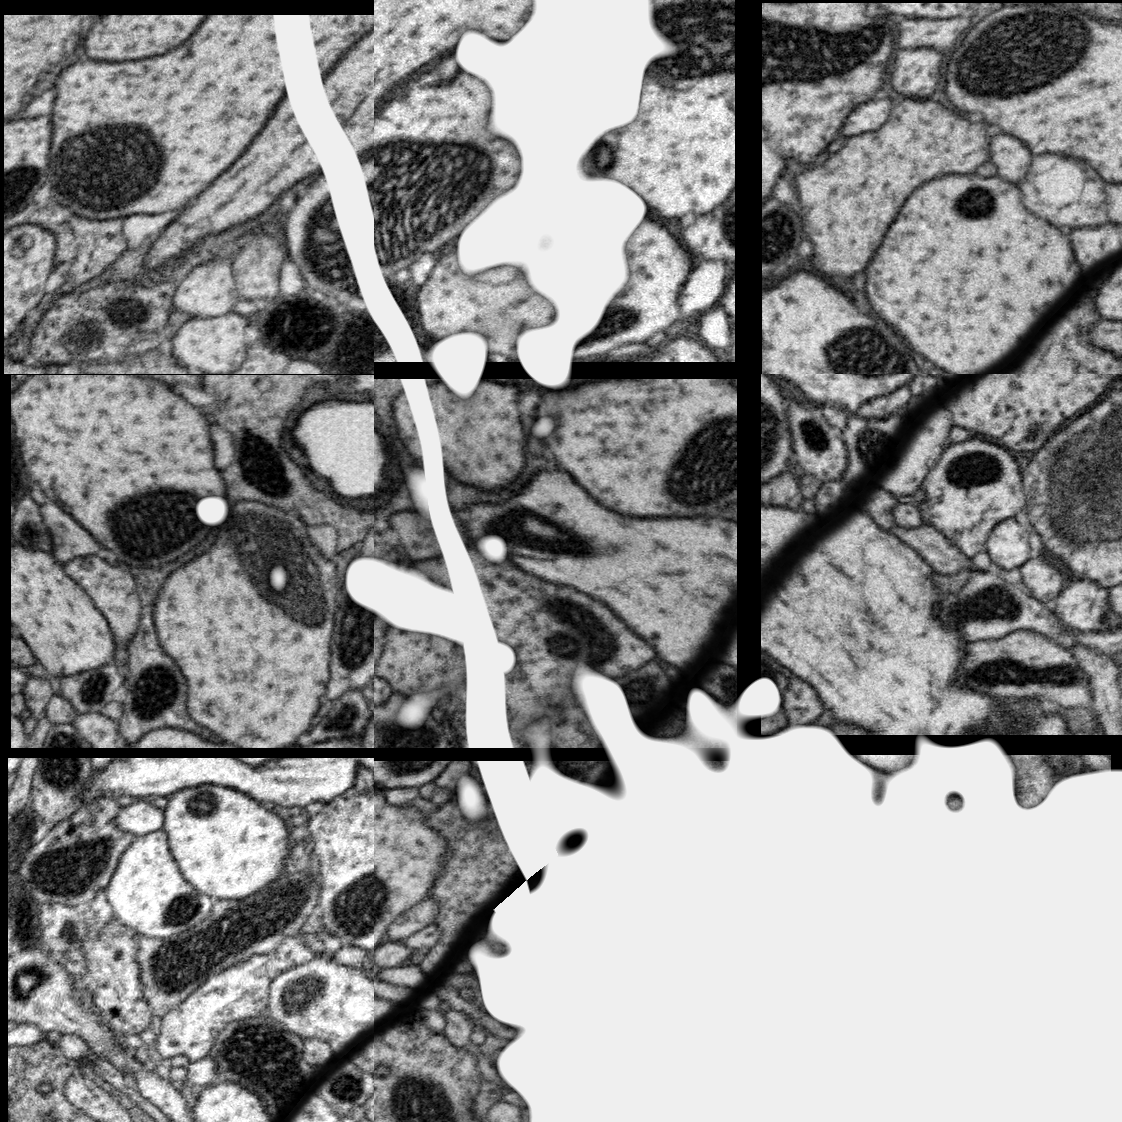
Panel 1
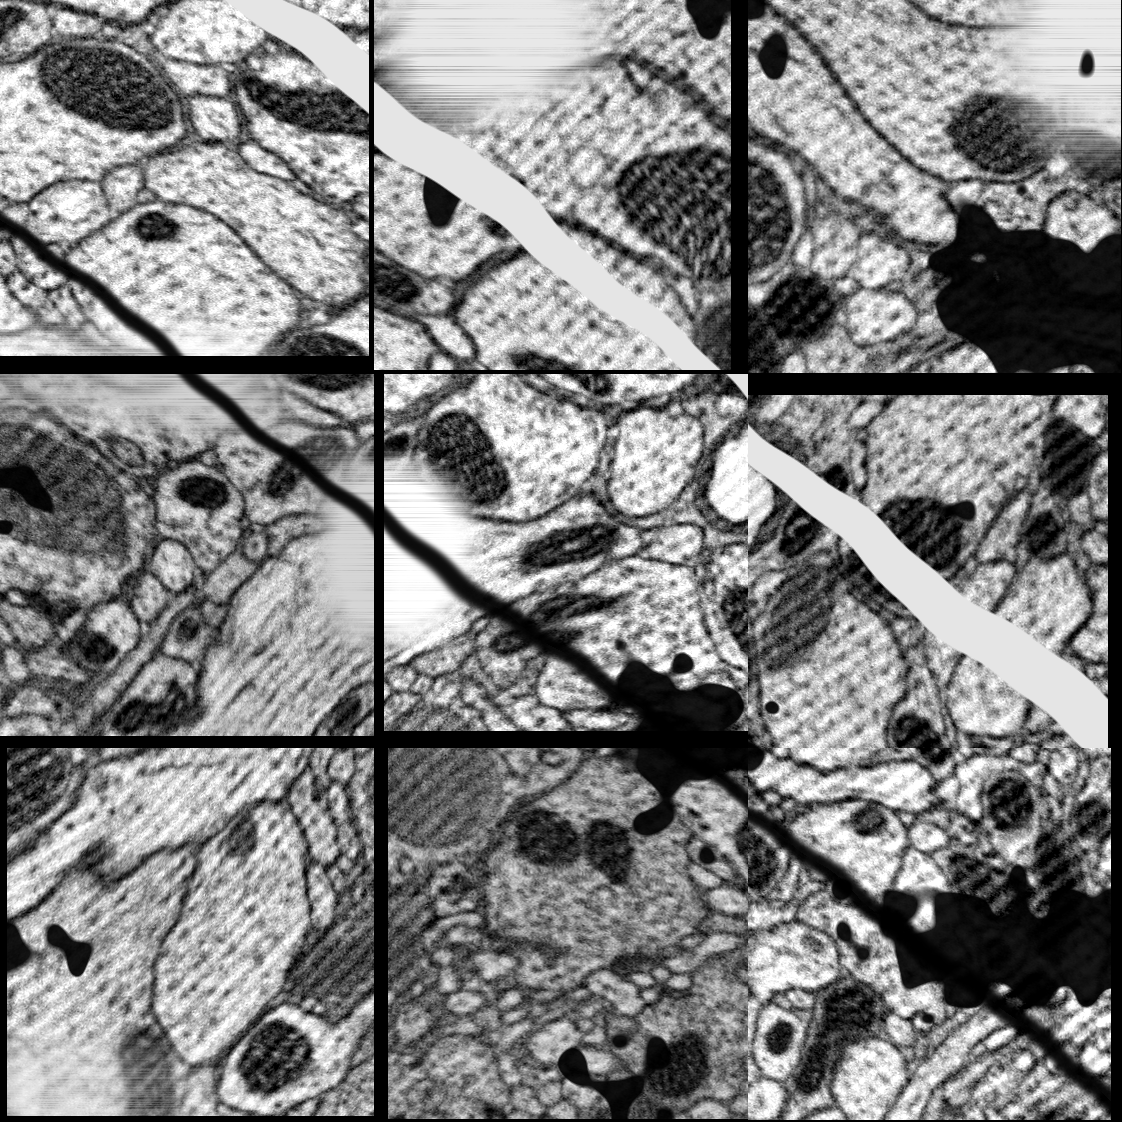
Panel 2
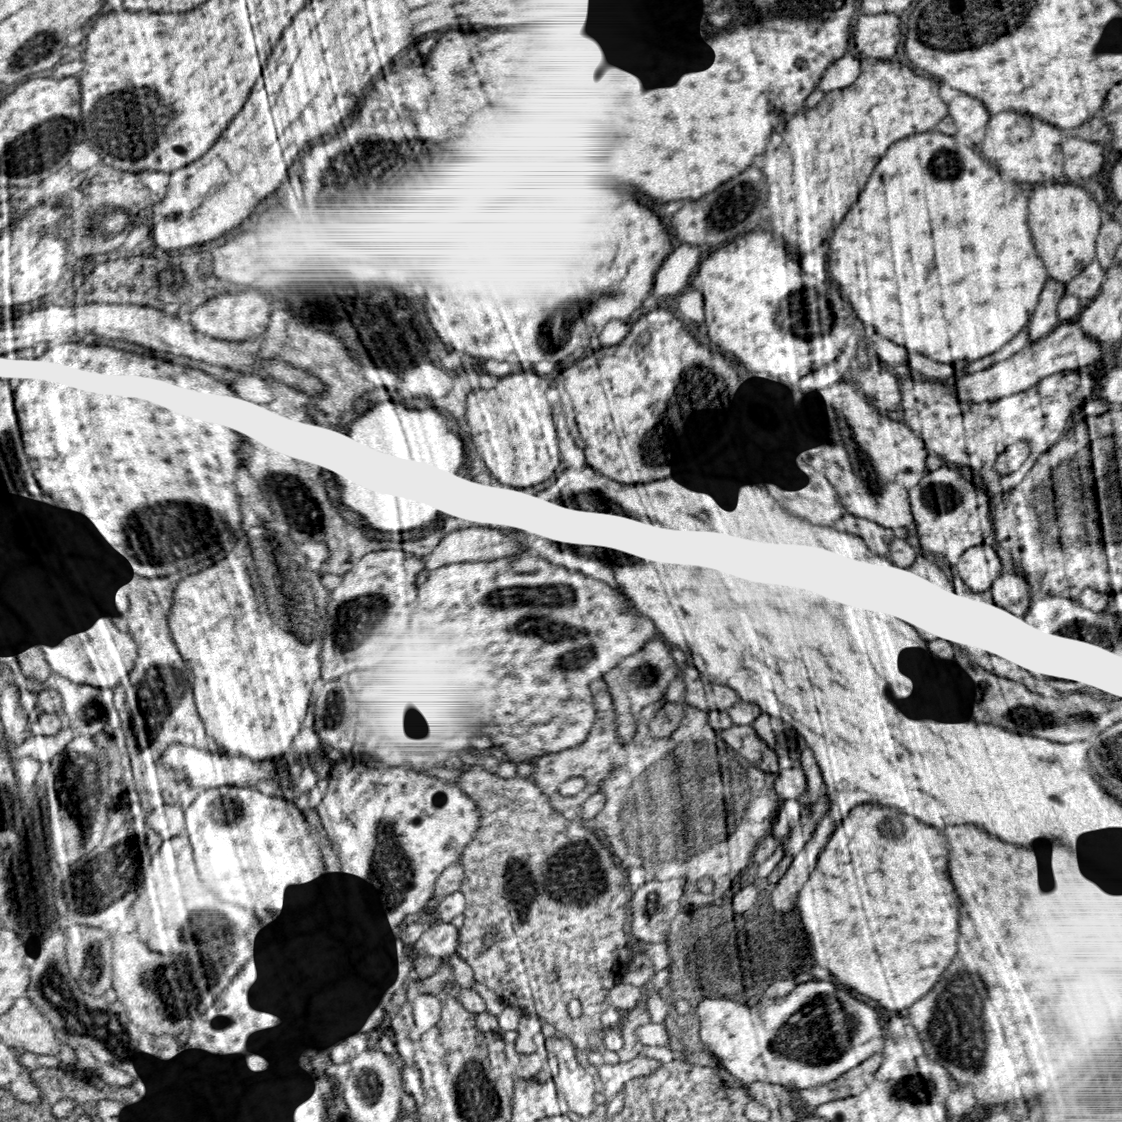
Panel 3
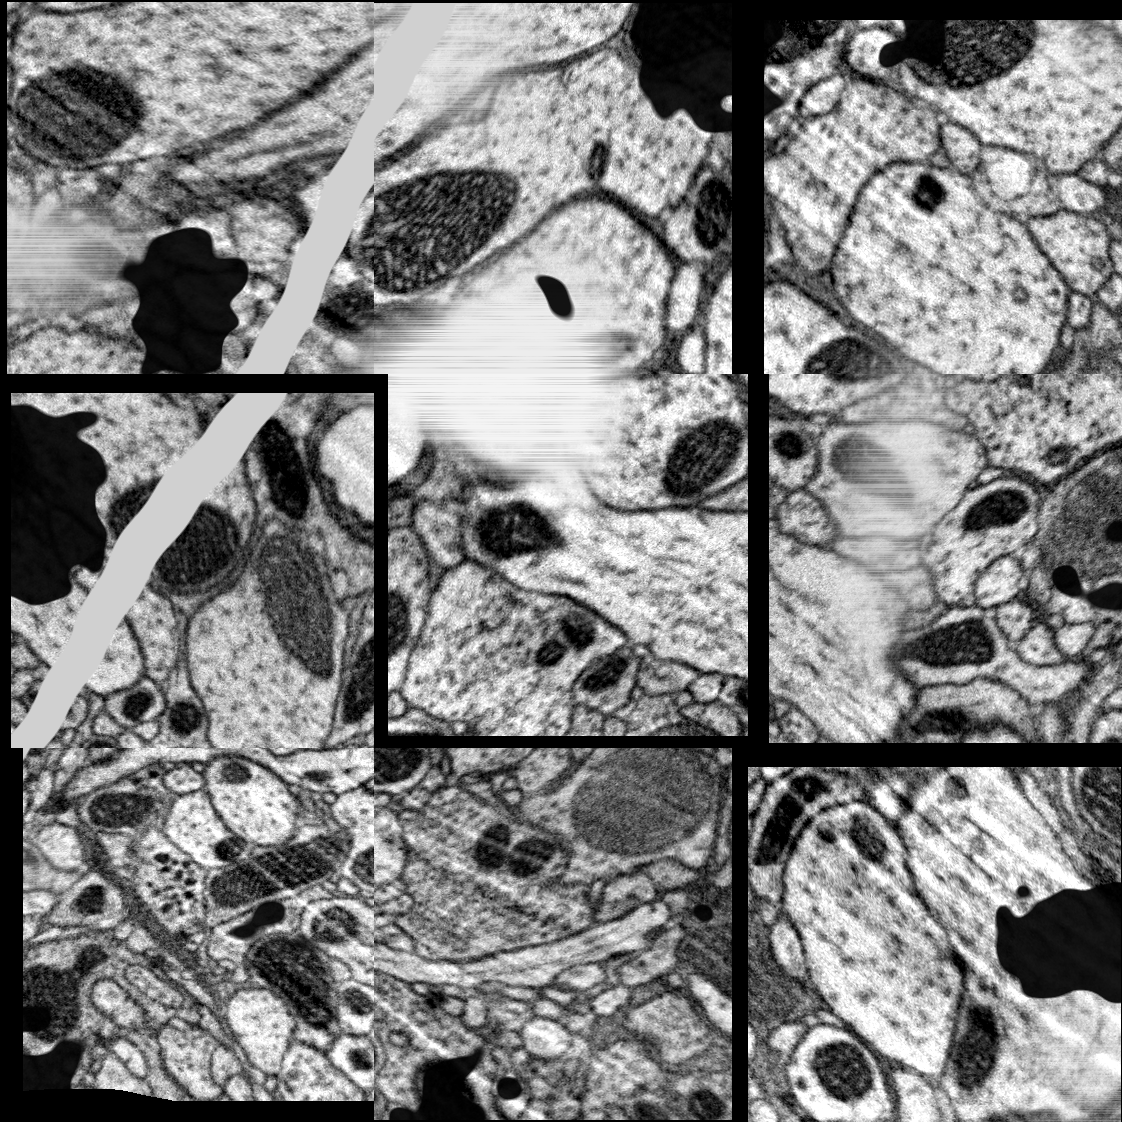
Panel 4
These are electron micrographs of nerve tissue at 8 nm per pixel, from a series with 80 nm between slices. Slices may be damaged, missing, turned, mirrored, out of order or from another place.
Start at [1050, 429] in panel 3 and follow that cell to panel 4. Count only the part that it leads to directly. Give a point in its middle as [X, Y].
[1072, 399]

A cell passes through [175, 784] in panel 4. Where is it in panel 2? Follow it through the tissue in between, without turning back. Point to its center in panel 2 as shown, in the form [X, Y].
[925, 837]

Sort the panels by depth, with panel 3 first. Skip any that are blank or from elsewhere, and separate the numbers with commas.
3, 2, 1, 4

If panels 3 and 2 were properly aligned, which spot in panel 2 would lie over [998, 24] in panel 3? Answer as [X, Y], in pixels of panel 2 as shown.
[89, 103]

